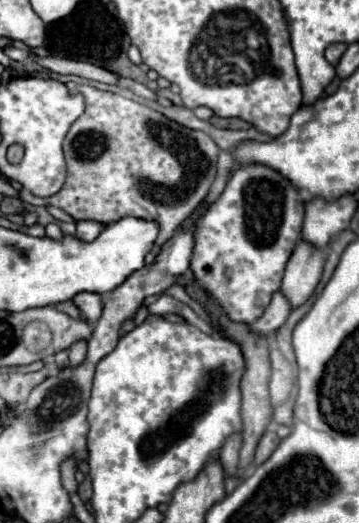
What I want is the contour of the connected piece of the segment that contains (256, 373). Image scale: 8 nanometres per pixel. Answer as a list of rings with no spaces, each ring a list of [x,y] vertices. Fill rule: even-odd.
[[[191,272],[183,274],[177,278],[177,284],[185,288],[185,292],[195,298],[205,312],[211,316],[211,326],[213,326],[213,334],[221,336],[221,338],[229,338],[233,342],[241,342],[241,352],[245,356],[245,372],[241,378],[241,396],[243,396],[243,404],[241,404],[241,418],[243,418],[243,448],[241,448],[241,460],[239,460],[239,472],[237,478],[245,472],[245,468],[251,464],[251,458],[255,454],[257,442],[263,436],[263,432],[267,430],[267,424],[271,422],[273,416],[273,408],[269,402],[269,376],[271,376],[271,364],[269,364],[269,346],[267,346],[267,338],[259,338],[259,334],[255,330],[251,330],[249,324],[243,322],[231,322],[227,318],[227,314],[219,308],[219,304],[205,292],[203,286],[199,286],[193,278]]]

